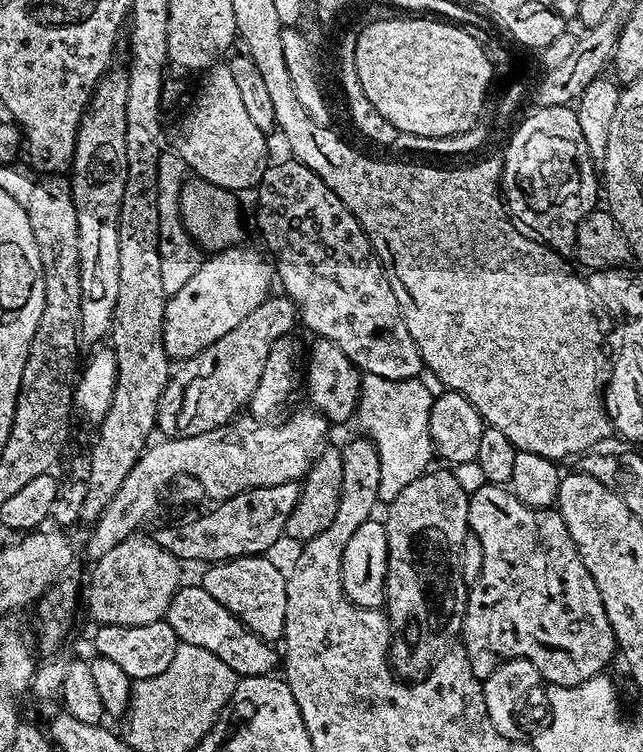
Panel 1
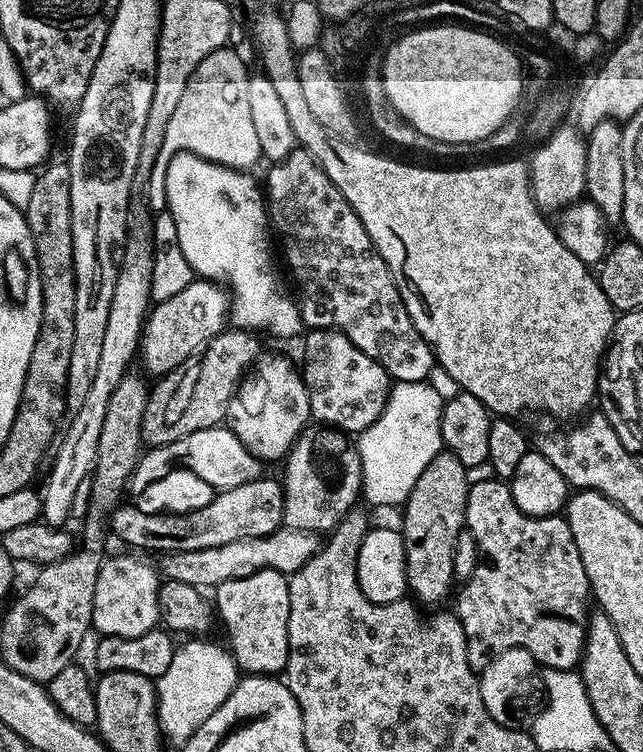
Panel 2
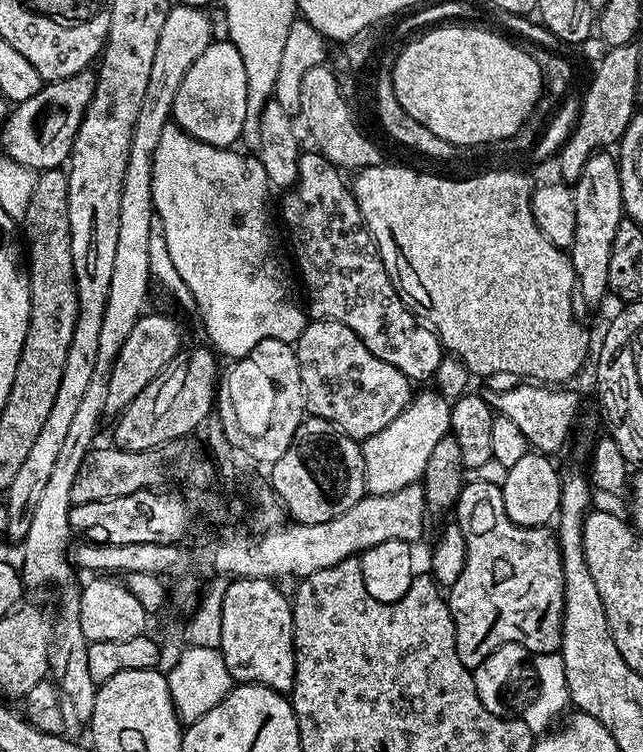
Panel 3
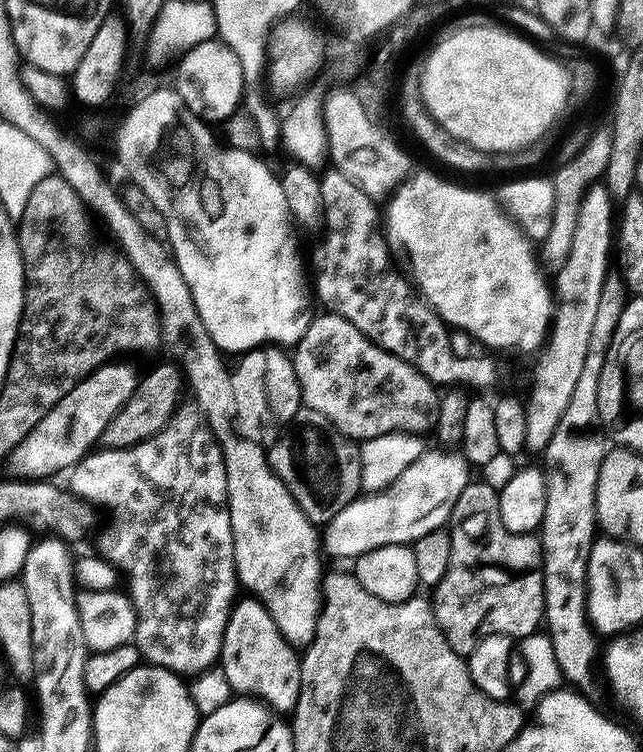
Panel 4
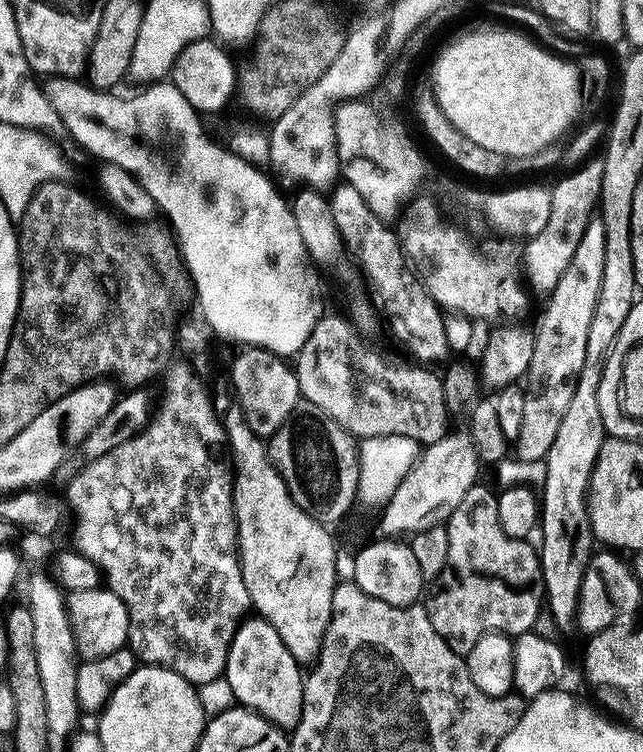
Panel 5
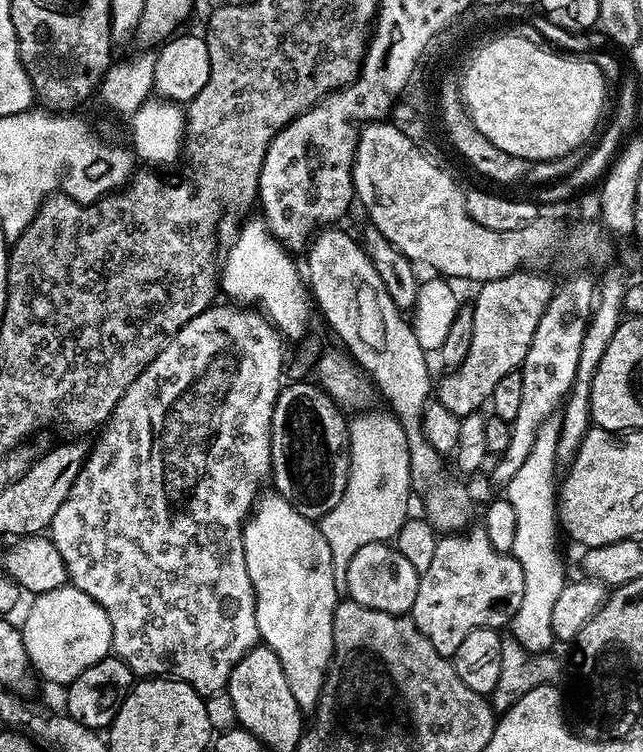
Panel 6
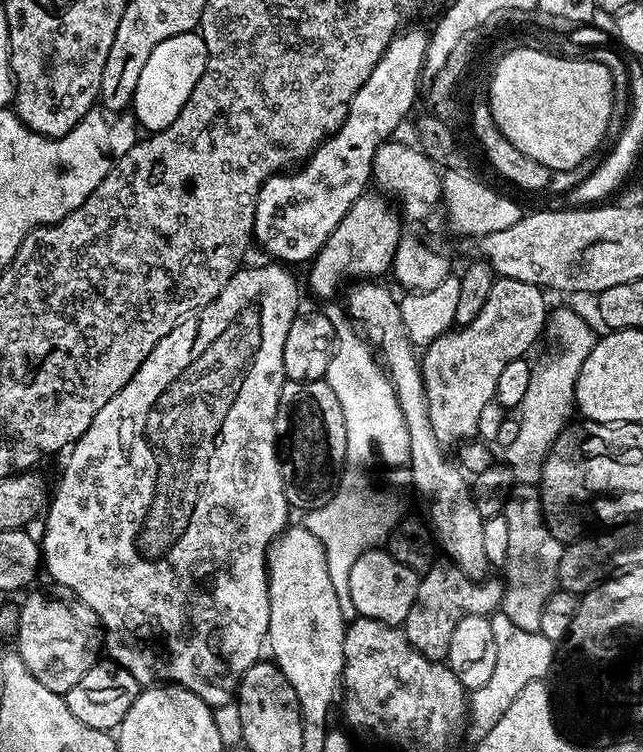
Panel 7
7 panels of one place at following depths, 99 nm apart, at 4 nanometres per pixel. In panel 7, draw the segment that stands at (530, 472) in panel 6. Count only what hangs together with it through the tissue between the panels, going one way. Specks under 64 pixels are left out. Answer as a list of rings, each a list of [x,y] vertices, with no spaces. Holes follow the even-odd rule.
[[[553,307],[548,317],[546,332],[547,335],[550,334],[554,339],[560,340],[560,349],[550,353],[540,365],[537,363],[533,367],[530,386],[526,389],[526,398],[522,398],[518,409],[520,422],[518,438],[514,438],[511,446],[513,453],[521,452],[533,466],[543,461],[556,437],[573,419],[578,370],[582,370],[586,354],[590,354],[598,339],[597,333],[592,333],[591,326],[572,308]],[[519,485],[514,496],[505,501],[502,515],[508,525],[508,549],[504,567],[504,580],[507,586],[504,589],[500,610],[506,614],[510,622],[514,622],[514,626],[519,626],[527,632],[539,632],[542,607],[546,604],[546,598],[555,591],[558,582],[556,574],[564,546],[549,530],[544,520],[543,508],[534,495],[533,487],[531,490],[528,486]]]

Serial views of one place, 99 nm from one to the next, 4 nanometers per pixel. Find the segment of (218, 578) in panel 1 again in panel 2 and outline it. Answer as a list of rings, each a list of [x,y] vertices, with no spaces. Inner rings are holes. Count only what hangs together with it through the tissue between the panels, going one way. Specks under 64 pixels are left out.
[[[258,569],[249,577],[224,581],[214,588],[214,608],[228,631],[227,647],[248,674],[280,674],[288,665],[288,576],[276,569]]]

